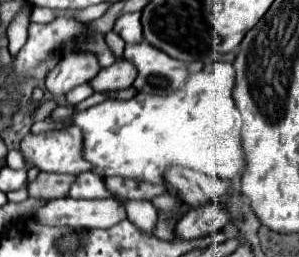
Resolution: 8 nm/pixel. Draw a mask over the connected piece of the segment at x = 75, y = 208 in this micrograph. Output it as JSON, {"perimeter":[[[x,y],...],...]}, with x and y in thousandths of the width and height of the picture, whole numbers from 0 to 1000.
{"perimeter":[[[191,770],[110,833],[130,864],[171,879],[251,887],[365,887],[418,856],[418,809],[378,770],[351,778],[251,778]]]}

